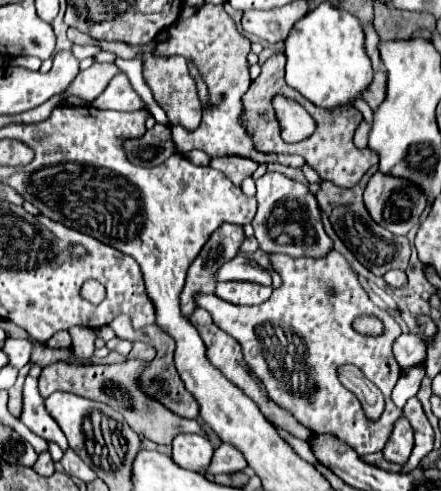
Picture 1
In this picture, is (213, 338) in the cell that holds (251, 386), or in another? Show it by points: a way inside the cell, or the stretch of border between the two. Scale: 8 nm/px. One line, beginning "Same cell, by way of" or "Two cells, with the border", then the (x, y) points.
Same cell, by way of (222, 360)

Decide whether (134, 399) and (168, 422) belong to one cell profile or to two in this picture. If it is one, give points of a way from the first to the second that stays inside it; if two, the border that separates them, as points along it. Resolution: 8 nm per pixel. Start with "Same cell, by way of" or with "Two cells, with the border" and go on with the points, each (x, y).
Same cell, by way of (151, 416)

